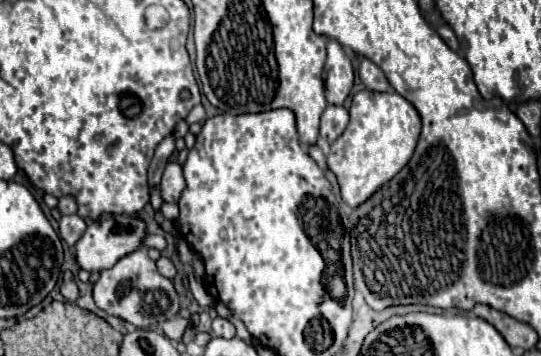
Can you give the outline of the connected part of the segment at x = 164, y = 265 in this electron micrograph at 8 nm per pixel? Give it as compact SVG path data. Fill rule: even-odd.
M160 257L160 259L156 261L156 265L158 265L158 271L160 271L164 277L168 277L168 279L174 279L174 277L176 277L176 267L172 265L172 261L170 261L168 257Z

